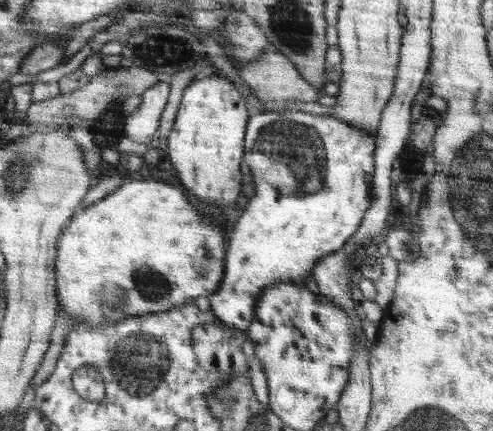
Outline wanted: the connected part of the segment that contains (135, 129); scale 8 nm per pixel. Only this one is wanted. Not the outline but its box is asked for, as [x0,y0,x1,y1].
[126,77,170,145]

